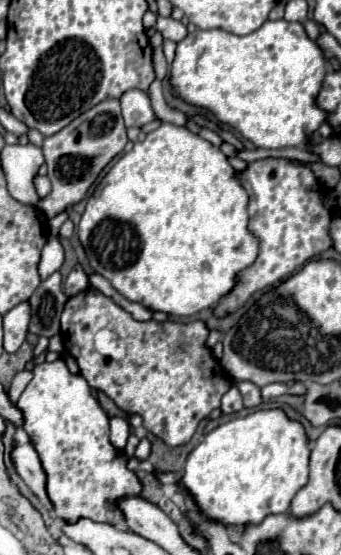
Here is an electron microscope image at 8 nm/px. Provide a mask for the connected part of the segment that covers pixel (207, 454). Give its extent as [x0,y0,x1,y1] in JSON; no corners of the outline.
[182,408,310,524]

